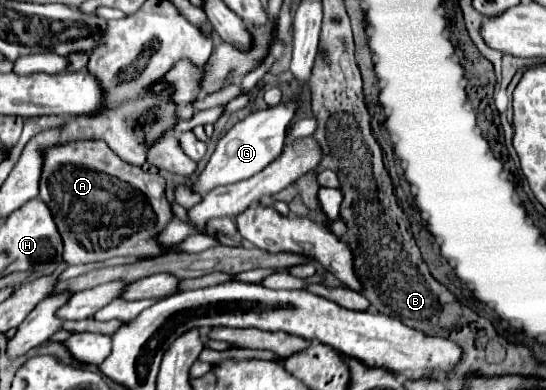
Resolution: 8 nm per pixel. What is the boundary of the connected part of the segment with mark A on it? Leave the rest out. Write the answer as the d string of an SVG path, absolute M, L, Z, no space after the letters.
M79 140L45 150L39 198L51 208L57 228L61 230L65 244L63 258L67 264L103 262L113 256L159 256L161 246L153 238L173 218L171 206L165 200L165 180L159 174L151 174L149 180L149 172L141 166L125 164L103 140Z

